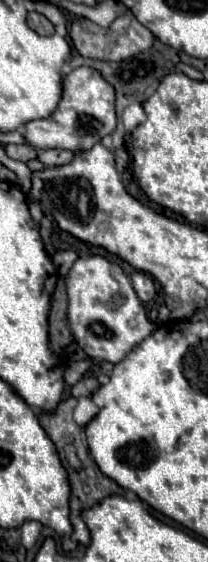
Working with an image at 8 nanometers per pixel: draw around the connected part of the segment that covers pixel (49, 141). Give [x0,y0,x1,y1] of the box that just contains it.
[25,66,117,152]

